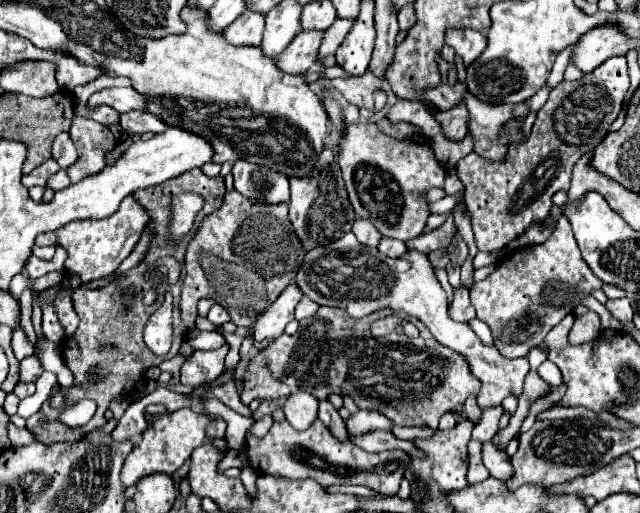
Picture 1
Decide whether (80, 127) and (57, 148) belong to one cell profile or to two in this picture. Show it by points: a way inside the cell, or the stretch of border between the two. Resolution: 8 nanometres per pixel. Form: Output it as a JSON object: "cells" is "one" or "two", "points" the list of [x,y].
{"cells":"two","points":[[66,169],[69,168],[71,164],[74,164],[78,158],[76,146],[72,138],[70,138],[70,134],[68,133],[68,131]]}

